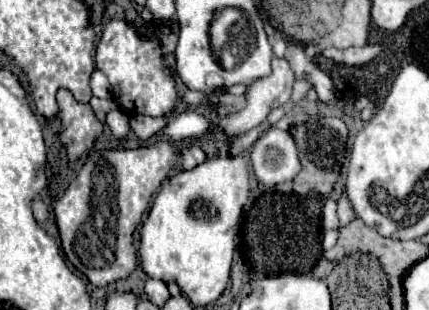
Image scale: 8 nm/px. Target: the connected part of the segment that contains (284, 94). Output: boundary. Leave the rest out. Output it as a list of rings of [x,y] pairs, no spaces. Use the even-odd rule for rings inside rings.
[[[273,59],[273,73],[253,81],[245,93],[247,105],[233,115],[221,117],[217,129],[233,137],[233,135],[243,135],[253,127],[261,125],[267,119],[269,111],[273,109],[273,103],[283,105],[285,101],[289,101],[293,83],[295,83],[295,75],[289,63],[285,59]]]

